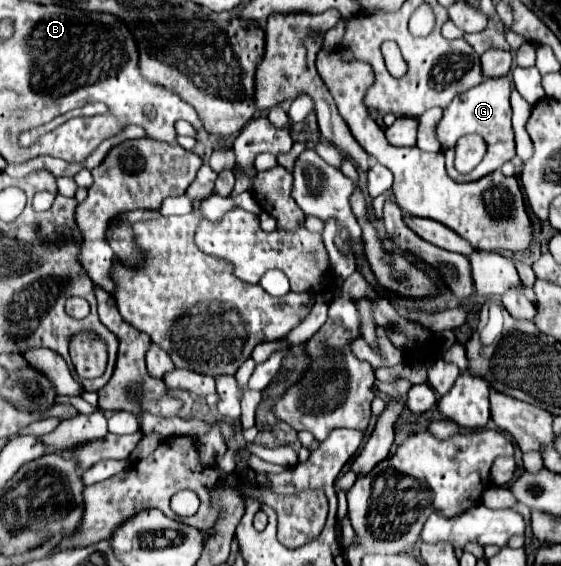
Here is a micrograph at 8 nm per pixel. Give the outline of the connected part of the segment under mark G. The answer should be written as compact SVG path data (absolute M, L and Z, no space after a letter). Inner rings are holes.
M499 77L499 79L485 79L483 83L479 83L477 87L457 95L445 109L443 109L443 117L435 127L437 139L441 143L441 151L445 155L445 163L447 163L447 173L453 181L457 183L471 183L477 181L481 177L485 177L487 173L493 173L495 169L499 169L505 161L515 157L515 141L513 141L513 129L511 129L511 105L509 105L509 93L511 93L511 83L507 77ZM467 133L479 133L485 141L487 141L487 153L483 157L483 161L467 175L461 175L455 171L453 167L453 155L455 155L455 143L459 137L467 135Z

